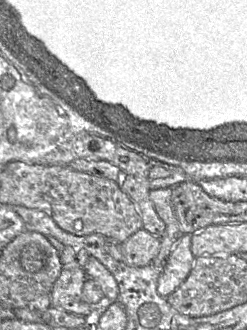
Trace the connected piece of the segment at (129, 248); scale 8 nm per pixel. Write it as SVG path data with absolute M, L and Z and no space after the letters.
M144 229L134 233L127 241L120 243L124 263L131 267L144 267L152 263L161 247L161 239Z

